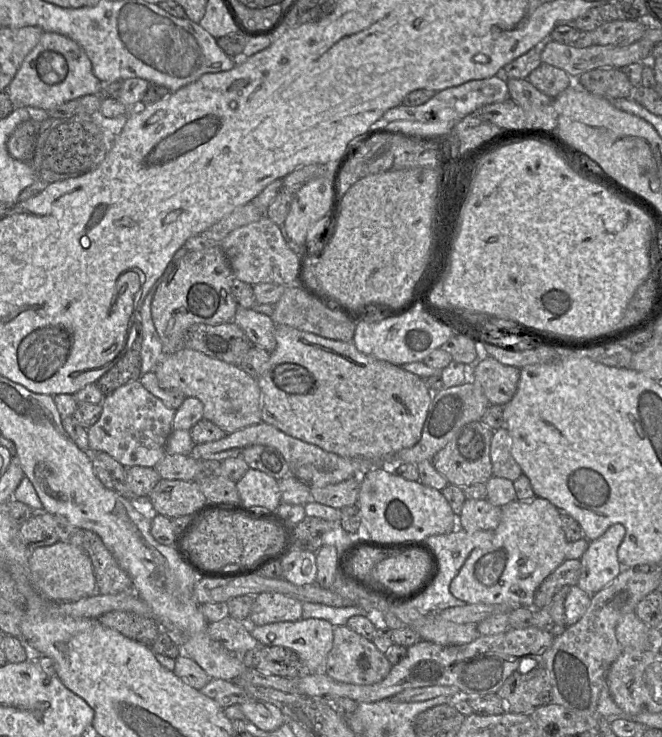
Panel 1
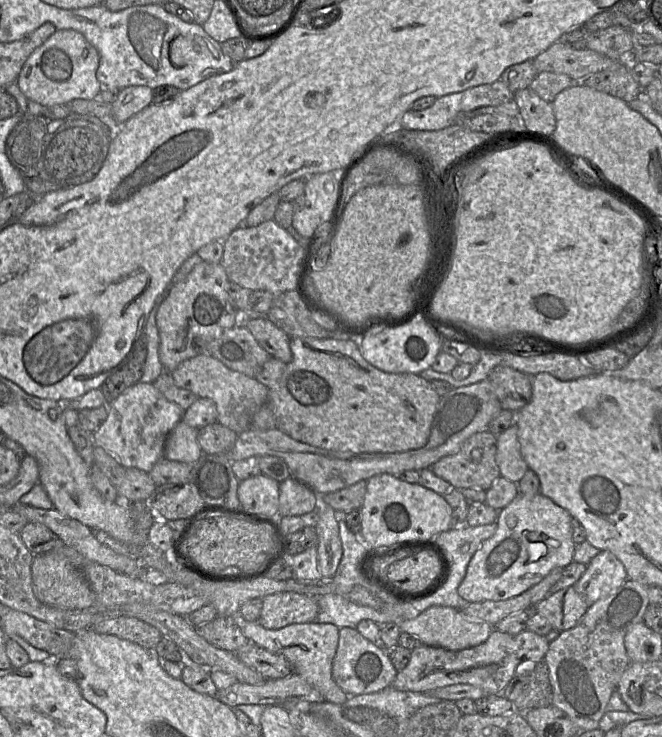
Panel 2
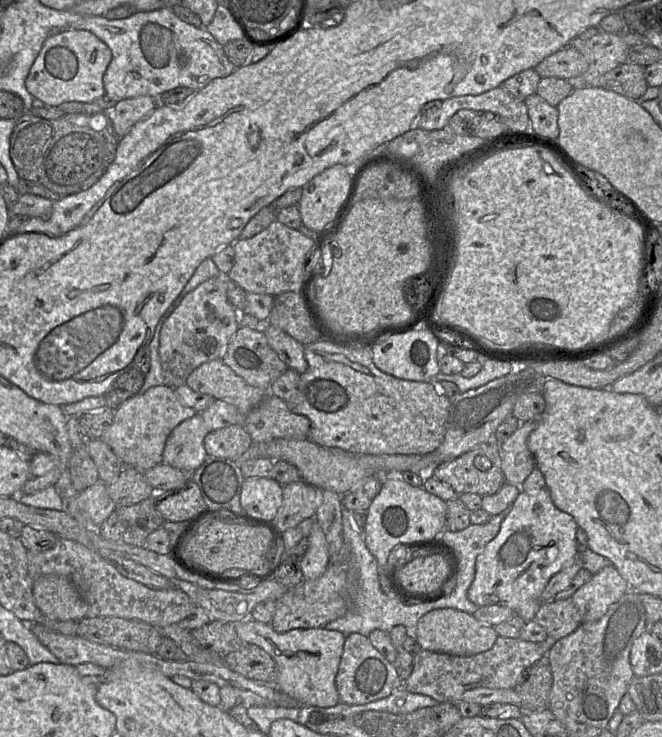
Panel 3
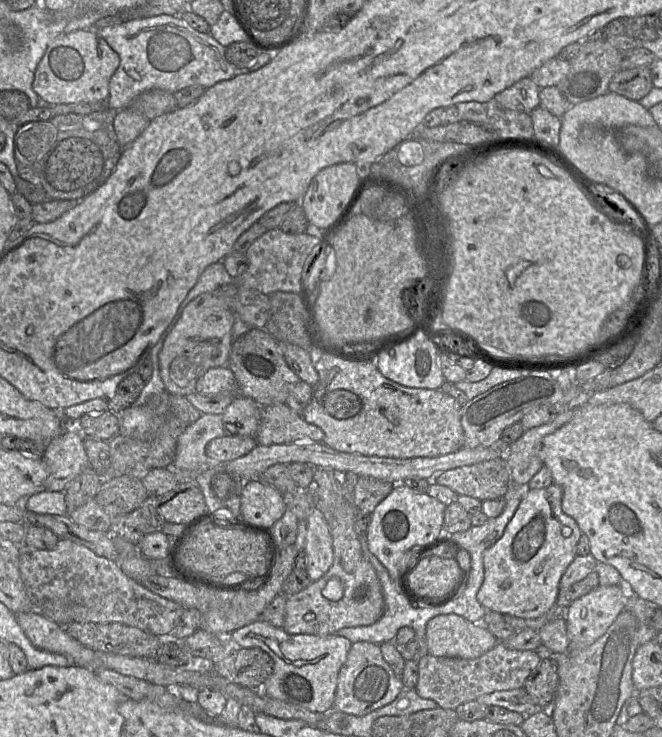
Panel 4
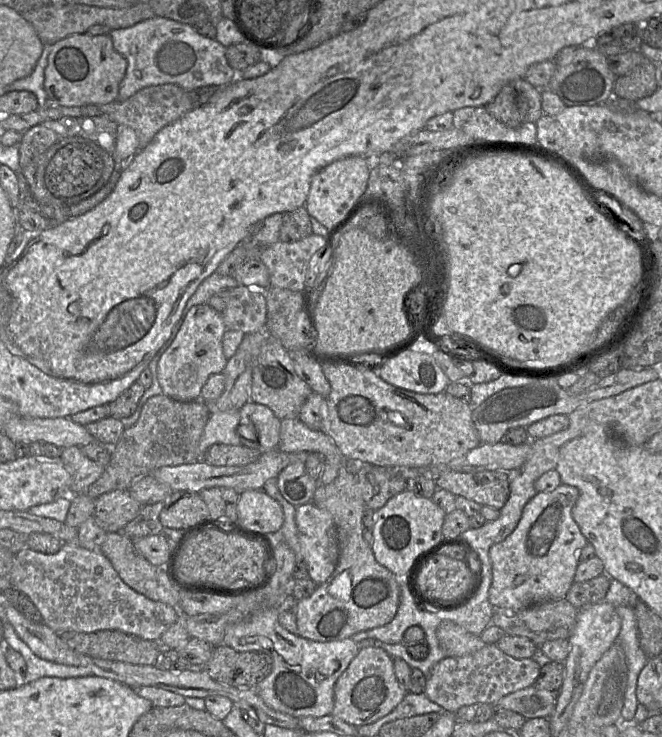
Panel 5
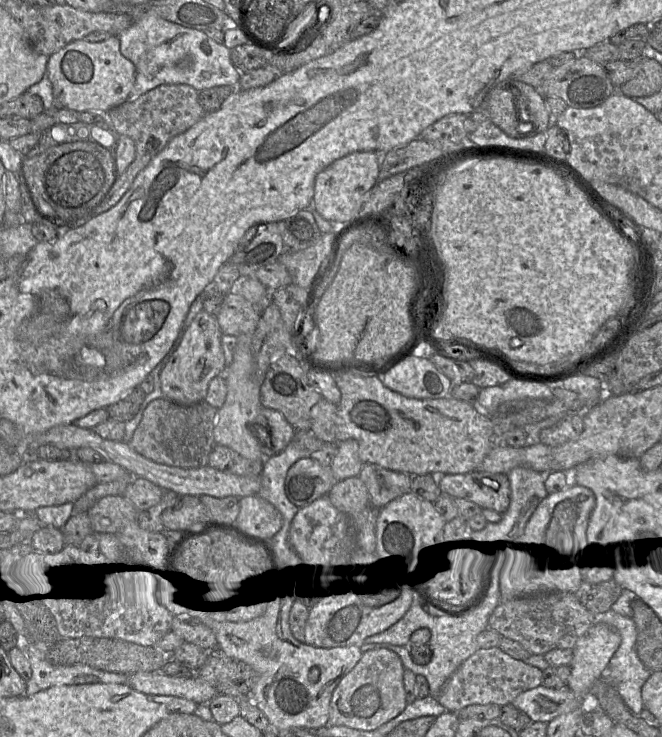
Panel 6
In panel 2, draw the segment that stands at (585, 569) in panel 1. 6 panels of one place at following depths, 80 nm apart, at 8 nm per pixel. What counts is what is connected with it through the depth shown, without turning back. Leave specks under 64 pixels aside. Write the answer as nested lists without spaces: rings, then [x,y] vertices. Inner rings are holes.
[[[600,550],[573,587],[591,605],[614,592],[627,579],[626,569],[617,556],[609,550]]]

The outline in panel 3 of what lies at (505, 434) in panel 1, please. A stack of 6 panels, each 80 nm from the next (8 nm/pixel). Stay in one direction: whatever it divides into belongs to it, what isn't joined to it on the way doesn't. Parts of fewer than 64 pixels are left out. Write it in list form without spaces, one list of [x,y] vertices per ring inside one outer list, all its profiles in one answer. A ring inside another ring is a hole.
[[[538,420],[520,422],[518,429],[500,444],[502,470],[506,482],[521,487],[536,468],[535,459],[527,446],[527,440],[537,426]]]

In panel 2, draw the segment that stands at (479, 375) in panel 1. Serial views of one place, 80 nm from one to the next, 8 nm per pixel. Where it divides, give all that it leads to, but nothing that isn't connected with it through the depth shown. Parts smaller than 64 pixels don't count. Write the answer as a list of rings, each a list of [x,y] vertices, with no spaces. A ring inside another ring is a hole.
[[[496,366],[488,380],[494,387],[502,409],[517,412],[532,396],[532,376],[508,366]]]

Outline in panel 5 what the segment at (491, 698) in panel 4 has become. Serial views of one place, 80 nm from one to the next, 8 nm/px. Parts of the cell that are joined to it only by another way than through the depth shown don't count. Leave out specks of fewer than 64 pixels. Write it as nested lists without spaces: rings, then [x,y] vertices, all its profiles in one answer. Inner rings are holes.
[[[530,686],[500,699],[496,705],[517,712],[527,720],[550,718],[557,703],[557,693]]]

